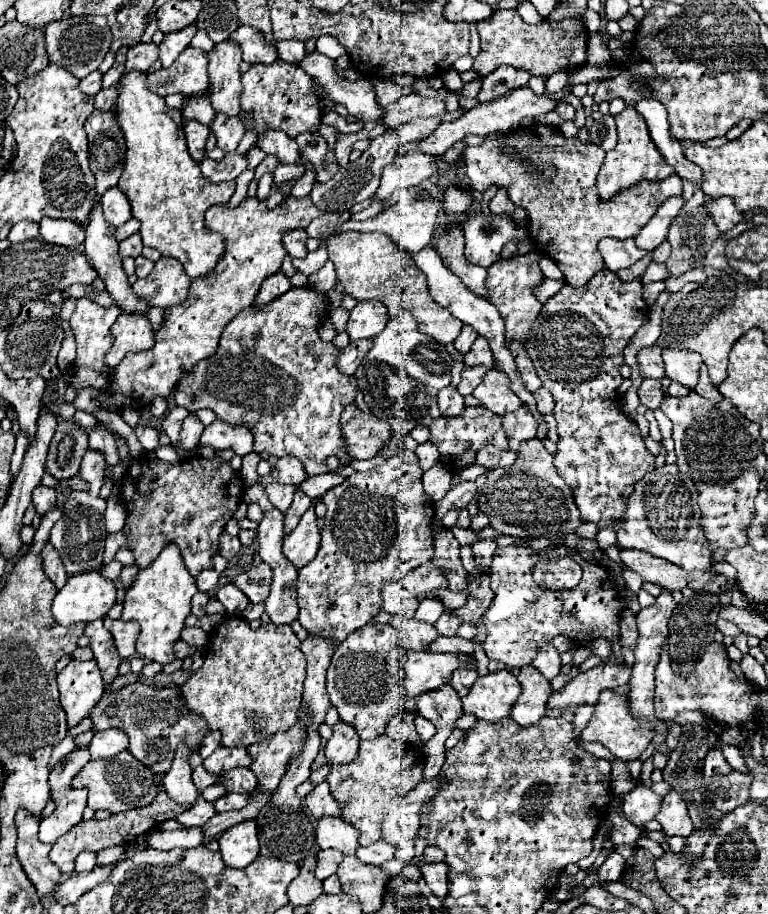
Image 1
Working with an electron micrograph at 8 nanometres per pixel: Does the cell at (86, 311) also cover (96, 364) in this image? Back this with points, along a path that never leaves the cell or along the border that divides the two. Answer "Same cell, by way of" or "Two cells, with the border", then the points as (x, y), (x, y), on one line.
Same cell, by way of (97, 322)

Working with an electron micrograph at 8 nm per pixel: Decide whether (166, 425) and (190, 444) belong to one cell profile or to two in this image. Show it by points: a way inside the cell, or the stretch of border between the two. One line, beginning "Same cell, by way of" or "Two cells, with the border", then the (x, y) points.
Two cells, with the border (178, 446), (180, 443), (180, 433), (183, 425), (183, 420), (185, 420), (185, 418), (187, 418), (187, 416), (190, 413)

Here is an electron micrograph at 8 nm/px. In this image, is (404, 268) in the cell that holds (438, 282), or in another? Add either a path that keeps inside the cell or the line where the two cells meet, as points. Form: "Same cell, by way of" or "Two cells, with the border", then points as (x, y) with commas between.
Two cells, with the border (413, 255), (414, 263), (425, 273), (431, 298), (437, 304), (447, 308), (455, 318), (462, 320), (464, 325)

